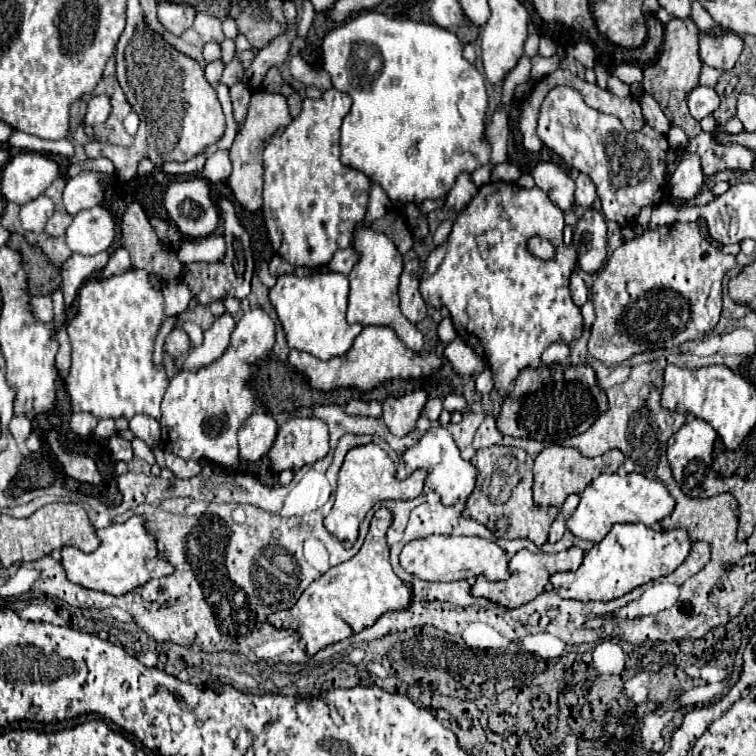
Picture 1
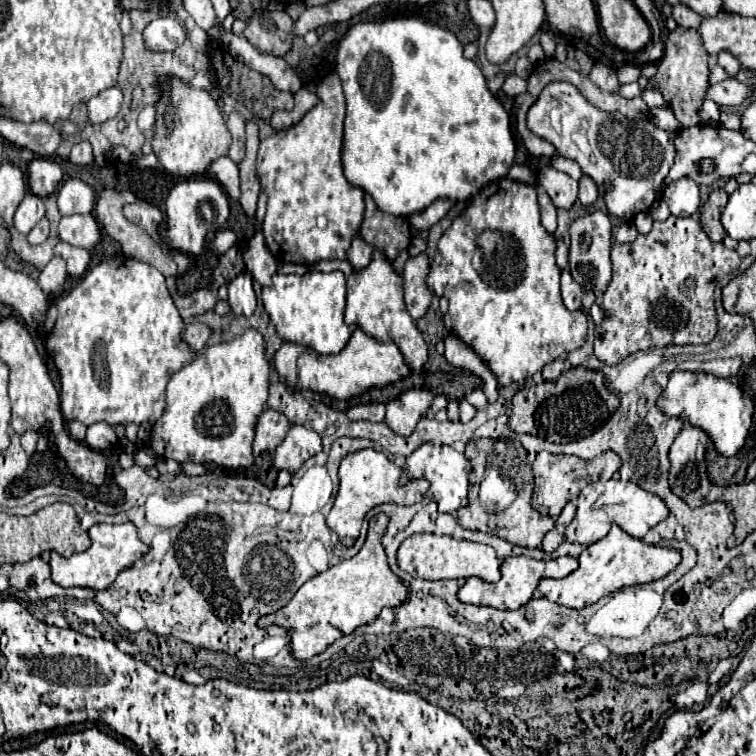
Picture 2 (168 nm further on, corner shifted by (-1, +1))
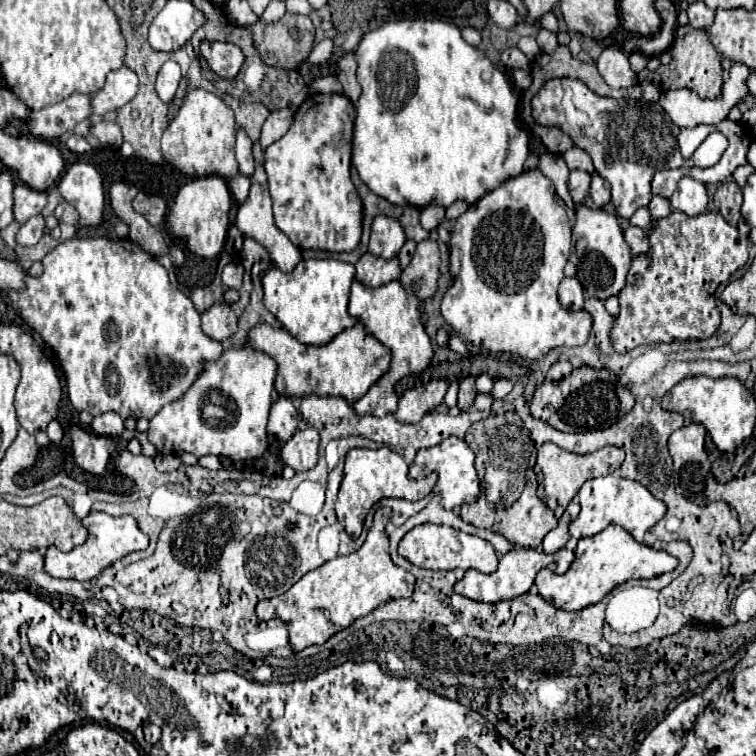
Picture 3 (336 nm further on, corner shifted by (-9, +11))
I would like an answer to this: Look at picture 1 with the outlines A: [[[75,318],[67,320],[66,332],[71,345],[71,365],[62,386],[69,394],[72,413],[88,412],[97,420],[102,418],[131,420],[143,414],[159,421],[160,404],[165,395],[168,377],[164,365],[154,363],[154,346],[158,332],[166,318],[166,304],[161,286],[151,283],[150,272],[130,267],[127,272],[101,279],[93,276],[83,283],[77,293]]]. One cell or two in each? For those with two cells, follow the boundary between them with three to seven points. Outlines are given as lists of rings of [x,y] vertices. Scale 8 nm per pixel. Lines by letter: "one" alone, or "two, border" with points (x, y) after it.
A: one

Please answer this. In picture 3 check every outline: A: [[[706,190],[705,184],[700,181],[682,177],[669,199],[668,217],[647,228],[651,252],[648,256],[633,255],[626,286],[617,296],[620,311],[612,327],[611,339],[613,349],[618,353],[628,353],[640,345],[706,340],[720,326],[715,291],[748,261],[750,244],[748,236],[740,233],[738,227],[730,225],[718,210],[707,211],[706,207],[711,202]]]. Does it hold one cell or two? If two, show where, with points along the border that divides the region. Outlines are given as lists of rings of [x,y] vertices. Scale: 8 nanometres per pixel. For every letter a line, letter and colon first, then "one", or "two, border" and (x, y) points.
A: two, border (670, 211), (681, 211), (690, 216), (706, 211)

